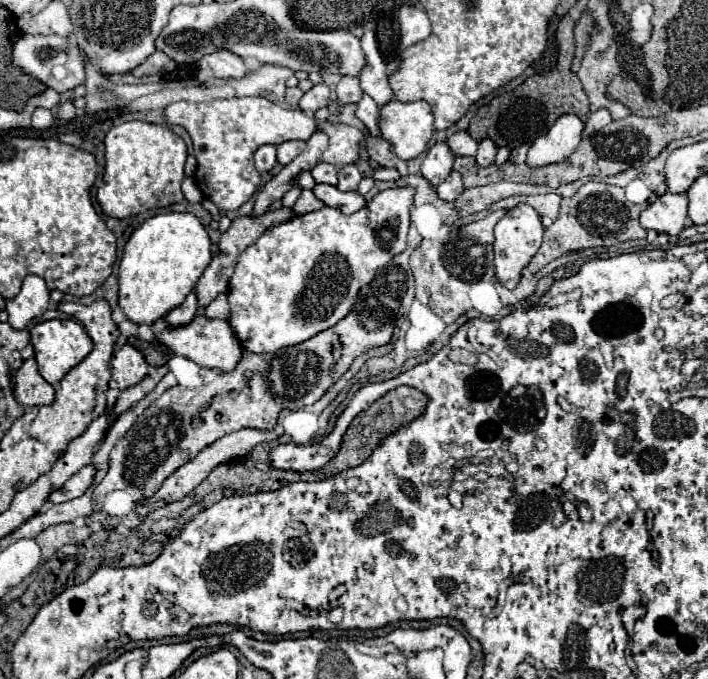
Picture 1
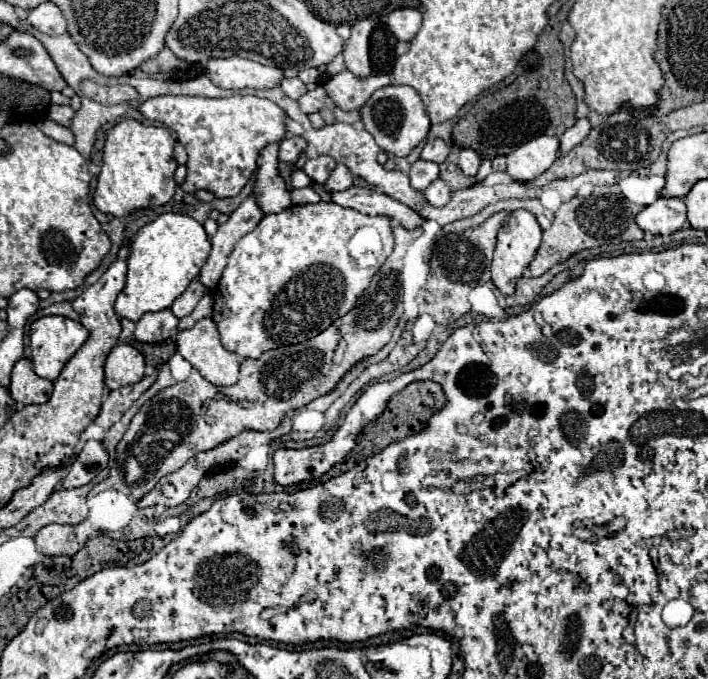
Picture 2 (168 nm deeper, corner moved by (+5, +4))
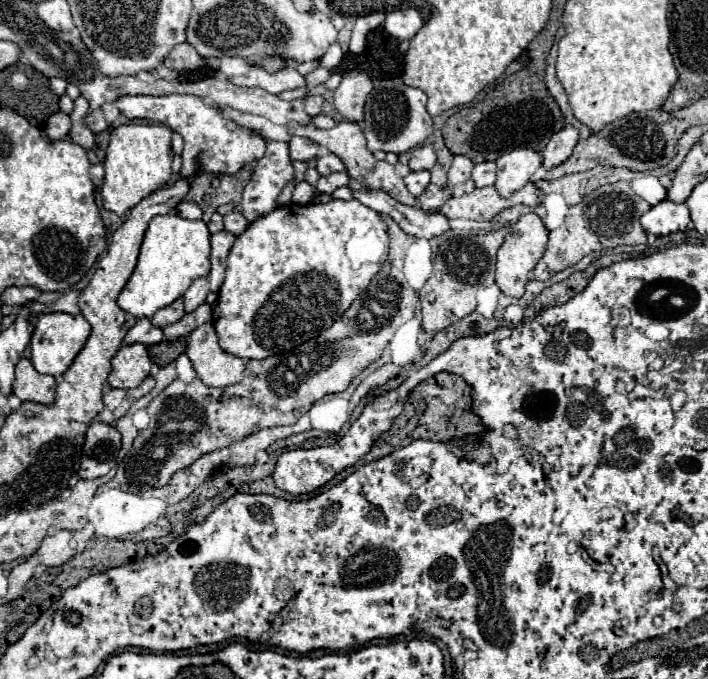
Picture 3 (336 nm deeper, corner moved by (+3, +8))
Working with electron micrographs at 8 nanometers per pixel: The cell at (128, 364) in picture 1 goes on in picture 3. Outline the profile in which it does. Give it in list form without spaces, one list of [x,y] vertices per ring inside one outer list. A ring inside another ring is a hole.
[[[124,344],[112,358],[108,384],[112,388],[134,388],[150,374],[150,358],[144,344]]]

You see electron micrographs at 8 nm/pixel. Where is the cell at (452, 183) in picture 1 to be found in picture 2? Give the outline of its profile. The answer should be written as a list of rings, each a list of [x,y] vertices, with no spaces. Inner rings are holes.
[[[438,178],[438,180],[434,180],[434,182],[424,190],[424,198],[426,198],[432,206],[440,208],[440,206],[446,206],[446,204],[448,204],[448,200],[450,200],[450,190],[448,190],[448,186]]]

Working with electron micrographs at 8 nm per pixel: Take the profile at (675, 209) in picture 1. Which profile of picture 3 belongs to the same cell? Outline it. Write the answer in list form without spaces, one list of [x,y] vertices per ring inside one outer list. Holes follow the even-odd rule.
[[[662,200],[660,204],[652,206],[644,216],[640,216],[640,224],[648,234],[666,236],[672,232],[686,230],[690,224],[690,212],[684,202]]]

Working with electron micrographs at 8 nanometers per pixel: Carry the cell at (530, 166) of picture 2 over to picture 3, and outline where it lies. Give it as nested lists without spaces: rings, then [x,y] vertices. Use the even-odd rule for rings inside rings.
[[[514,148],[506,154],[502,154],[496,160],[498,166],[498,178],[496,188],[500,196],[508,198],[512,192],[520,190],[530,182],[530,176],[542,166],[542,152],[532,148]]]

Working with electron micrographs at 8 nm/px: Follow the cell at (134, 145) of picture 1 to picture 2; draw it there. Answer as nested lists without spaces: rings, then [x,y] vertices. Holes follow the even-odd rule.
[[[122,120],[106,134],[102,172],[94,194],[94,206],[110,216],[126,216],[136,208],[156,208],[174,196],[176,160],[172,156],[176,138],[160,126],[146,126],[138,120]]]

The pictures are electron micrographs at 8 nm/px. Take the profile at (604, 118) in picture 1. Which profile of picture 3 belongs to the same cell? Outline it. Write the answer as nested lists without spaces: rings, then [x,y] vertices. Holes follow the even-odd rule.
[[[564,126],[558,134],[550,138],[546,148],[542,150],[544,156],[544,168],[552,168],[562,164],[578,144],[578,130],[574,126]]]

